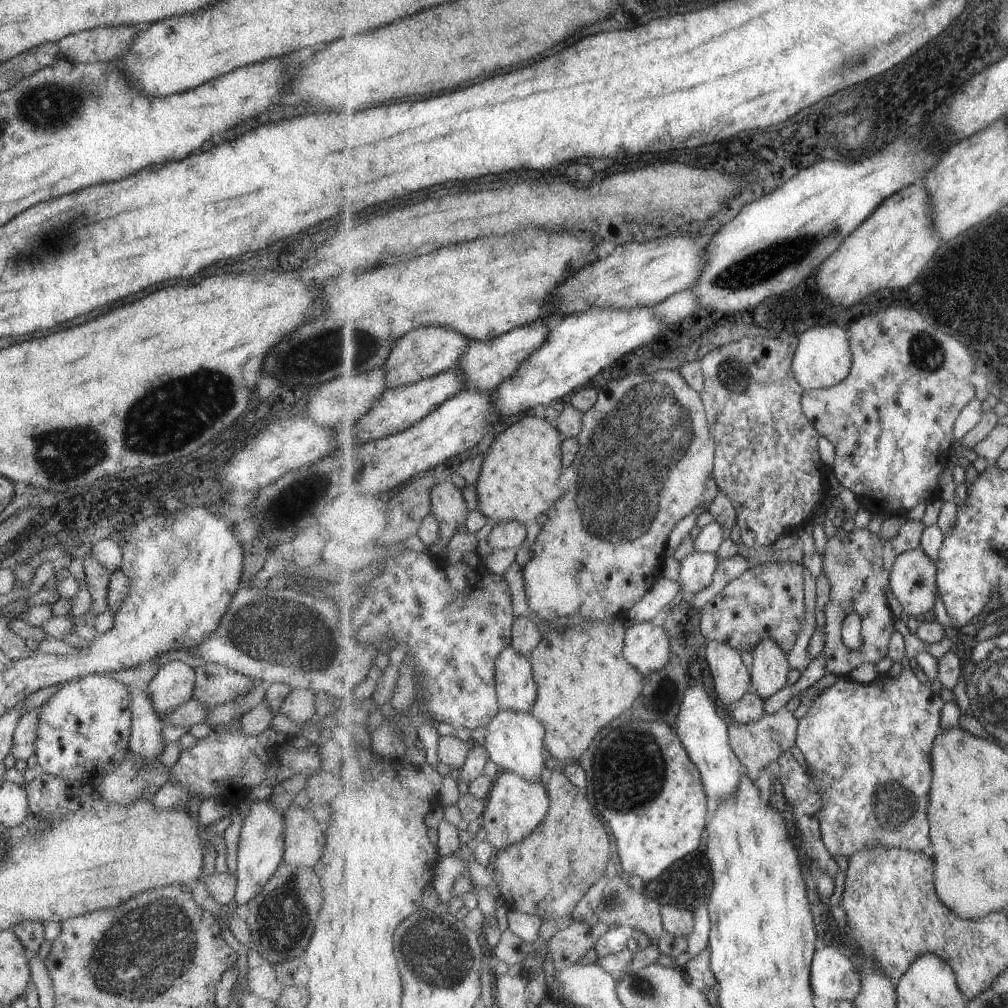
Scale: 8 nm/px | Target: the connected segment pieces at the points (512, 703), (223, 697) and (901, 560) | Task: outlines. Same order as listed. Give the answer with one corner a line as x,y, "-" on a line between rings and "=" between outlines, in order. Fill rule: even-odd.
507,644
505,650
499,654
496,663
496,682
501,709
509,708
509,710
517,710
517,712
532,713
535,700
538,700
538,685
534,680
531,656
521,656
513,644
=
205,663
194,668
193,696
205,706
211,707
242,699
253,686
261,681
239,674
226,666
=
921,546
904,552
896,558
890,574
890,588
902,606
904,616
921,618
925,612
929,612
936,605
938,600
937,575
936,562

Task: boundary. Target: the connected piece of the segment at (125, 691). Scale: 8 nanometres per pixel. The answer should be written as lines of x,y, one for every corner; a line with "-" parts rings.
101,673
78,676
63,683
38,712
36,737
33,741
35,754
43,773
66,781
78,781
80,784
92,782
98,776
109,774
128,754
128,738
132,721
130,711
130,686
113,678
101,676

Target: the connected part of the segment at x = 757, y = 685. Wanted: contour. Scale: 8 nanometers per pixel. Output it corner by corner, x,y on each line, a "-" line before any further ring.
765,638
757,644
753,652
752,686
763,700
774,696
789,684
789,670
791,664
788,652
773,638

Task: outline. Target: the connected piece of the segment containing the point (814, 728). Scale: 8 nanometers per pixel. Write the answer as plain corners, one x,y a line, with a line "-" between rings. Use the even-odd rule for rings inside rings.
912,662
903,663
903,669
897,678
890,678
887,674
878,674
878,676
870,683
859,683
847,677
839,677
834,683
818,691
813,686
814,694
811,697
812,703
808,708
808,713
799,719
797,729
796,746
805,756
809,772
815,771
817,775
824,775
830,779
817,782
818,790
824,800
824,809
820,812
820,827
822,830
822,839
829,852
835,857
844,855
847,860
858,852
865,851
866,846
870,849
876,847
889,847
903,849
904,851
923,852
929,844
929,796
931,796
931,780
933,780
933,758
931,758
934,750
935,739
942,734
942,710
945,706
945,700
941,698
939,693
933,692
930,682
925,679
921,680
915,673
916,667

